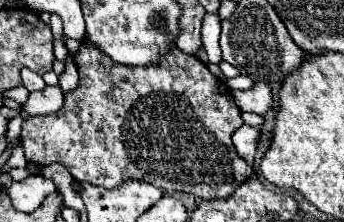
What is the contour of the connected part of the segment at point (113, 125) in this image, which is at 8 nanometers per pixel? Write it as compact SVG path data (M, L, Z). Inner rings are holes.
M84 37L74 61L78 65L80 83L64 95L62 109L26 121L26 125L30 125L30 163L40 167L60 163L76 181L88 181L106 189L118 187L126 179L140 179L150 181L164 193L184 191L204 201L228 199L236 187L254 175L254 169L238 157L232 145L232 133L244 123L240 109L226 83L218 83L218 77L214 77L198 57L174 47L154 65L118 65Z

